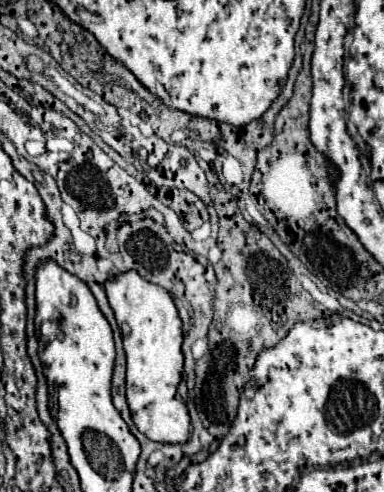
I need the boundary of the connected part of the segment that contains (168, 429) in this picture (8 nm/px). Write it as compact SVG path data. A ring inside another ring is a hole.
M124 272L106 282L108 302L118 324L130 326L130 336L124 338L126 350L126 400L134 424L154 442L184 444L190 438L190 416L186 408L188 388L184 380L182 354L182 320L170 294L144 278L138 272Z

